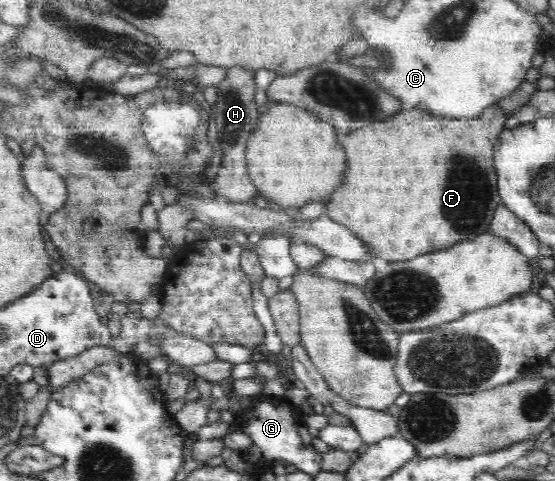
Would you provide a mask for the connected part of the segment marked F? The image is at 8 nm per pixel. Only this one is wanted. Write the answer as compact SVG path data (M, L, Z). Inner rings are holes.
M498 105L486 108L480 115L472 118L452 119L451 117L433 116L424 111L411 108L400 110L386 121L378 122L346 134L342 140L346 149L345 180L340 187L334 188L327 204L327 216L340 225L345 225L366 247L370 248L371 255L376 258L386 259L388 262L408 261L425 255L436 249L444 249L468 238L478 237L479 234L490 231L489 227L494 217L496 207L501 203L499 189L496 183L496 168L494 165L494 146L505 128L506 114L500 111Z

